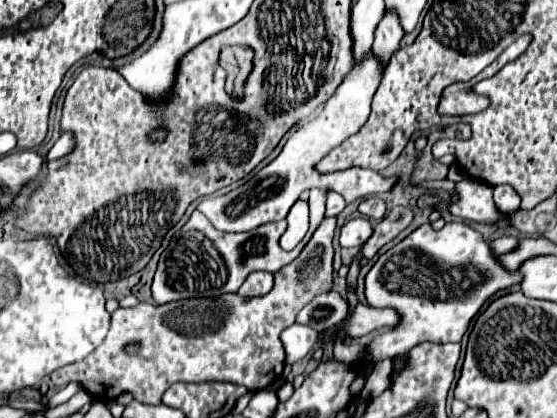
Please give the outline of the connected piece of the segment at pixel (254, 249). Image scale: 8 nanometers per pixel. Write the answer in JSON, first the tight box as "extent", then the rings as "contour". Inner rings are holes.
{"extent":[152,188,326,304],"contour":[[[313,188],[309,192],[308,205],[311,211],[311,226],[302,242],[292,250],[284,252],[278,244],[280,236],[286,230],[286,220],[264,224],[252,232],[242,234],[226,234],[218,232],[206,216],[202,216],[198,210],[192,212],[190,220],[172,236],[168,248],[162,252],[158,270],[152,284],[152,298],[156,304],[166,304],[172,300],[186,300],[186,298],[210,298],[220,296],[228,292],[236,292],[248,274],[252,272],[270,272],[276,274],[282,270],[282,266],[288,266],[292,258],[298,258],[306,242],[310,240],[316,226],[324,220],[326,210],[326,188]]]}

